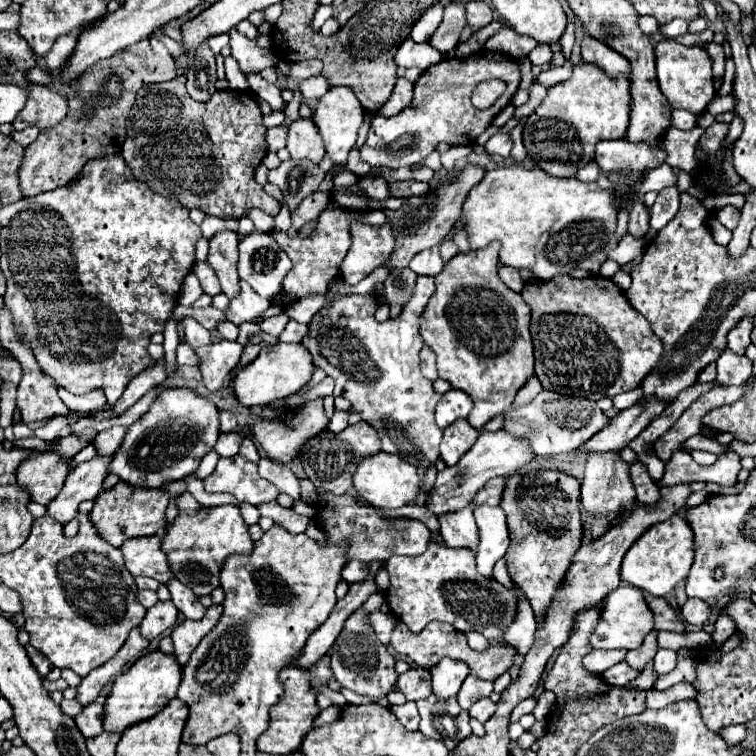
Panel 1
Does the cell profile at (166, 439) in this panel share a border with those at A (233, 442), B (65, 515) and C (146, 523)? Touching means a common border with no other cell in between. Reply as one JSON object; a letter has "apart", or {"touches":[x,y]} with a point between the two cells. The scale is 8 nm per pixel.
{"A":{"touches":[217,440]},"B":{"touches":[109,463]},"C":{"touches":[140,486]}}

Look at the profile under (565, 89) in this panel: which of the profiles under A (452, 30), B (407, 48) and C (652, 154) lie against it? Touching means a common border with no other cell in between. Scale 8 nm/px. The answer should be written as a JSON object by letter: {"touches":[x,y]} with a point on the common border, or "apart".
{"A":"apart","B":"apart","C":{"touches":[602,140]}}

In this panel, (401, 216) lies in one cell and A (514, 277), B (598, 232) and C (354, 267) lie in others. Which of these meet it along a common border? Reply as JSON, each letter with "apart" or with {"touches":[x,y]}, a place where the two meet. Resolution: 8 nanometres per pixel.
{"A":"apart","B":{"touches":[467,195]},"C":{"touches":[394,241]}}

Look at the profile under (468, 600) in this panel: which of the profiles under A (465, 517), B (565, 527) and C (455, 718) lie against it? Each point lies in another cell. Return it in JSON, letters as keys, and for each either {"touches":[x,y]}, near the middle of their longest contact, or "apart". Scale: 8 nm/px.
{"A":{"touches":[459,547]},"B":{"touches":[519,588]},"C":"apart"}

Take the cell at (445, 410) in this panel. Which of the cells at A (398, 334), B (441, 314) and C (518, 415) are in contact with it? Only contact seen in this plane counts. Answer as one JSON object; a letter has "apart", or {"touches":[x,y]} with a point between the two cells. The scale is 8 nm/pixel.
{"A":{"touches":[434,414]},"B":{"touches":[468,395]},"C":"apart"}

